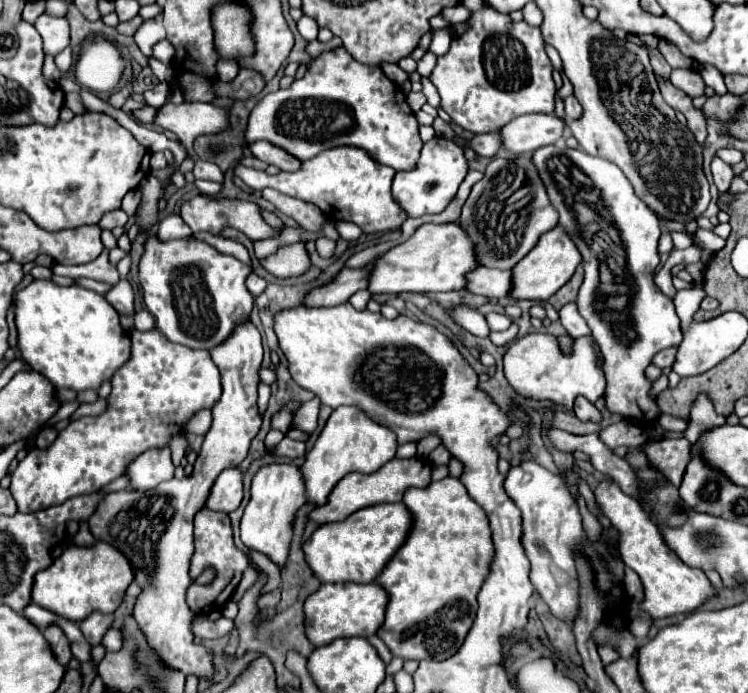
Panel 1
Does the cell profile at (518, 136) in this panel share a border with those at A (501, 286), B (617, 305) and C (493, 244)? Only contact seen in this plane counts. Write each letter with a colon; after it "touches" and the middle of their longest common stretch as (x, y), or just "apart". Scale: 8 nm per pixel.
A: apart
B: touches (547, 144)
C: touches (522, 154)

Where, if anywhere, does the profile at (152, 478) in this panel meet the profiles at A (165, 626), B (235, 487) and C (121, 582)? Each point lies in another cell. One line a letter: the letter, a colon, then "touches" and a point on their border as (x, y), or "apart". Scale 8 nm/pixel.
A: touches (156, 486)
B: apart
C: apart

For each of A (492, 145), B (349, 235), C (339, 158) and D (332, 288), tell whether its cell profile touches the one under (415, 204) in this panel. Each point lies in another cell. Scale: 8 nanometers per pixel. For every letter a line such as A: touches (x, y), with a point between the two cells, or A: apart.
A: touches (457, 145)
B: apart
C: touches (395, 199)
D: apart

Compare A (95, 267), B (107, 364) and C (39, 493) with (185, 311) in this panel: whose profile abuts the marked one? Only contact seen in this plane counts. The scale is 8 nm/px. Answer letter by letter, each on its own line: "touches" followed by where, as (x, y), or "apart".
A: apart
B: apart
C: touches (179, 343)

